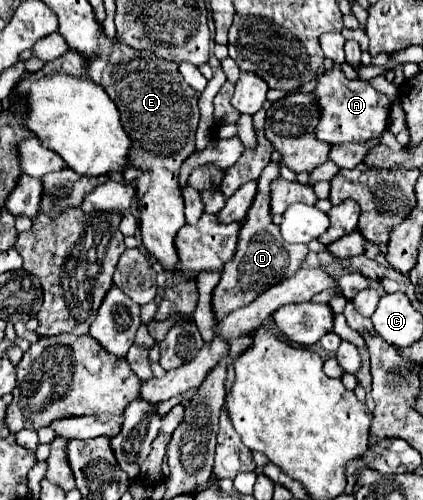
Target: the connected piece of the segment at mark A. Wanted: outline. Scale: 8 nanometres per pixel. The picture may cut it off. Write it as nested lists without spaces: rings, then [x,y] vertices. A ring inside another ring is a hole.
[[[335,66],[327,70],[313,90],[319,106],[319,124],[315,126],[315,134],[319,140],[327,144],[341,142],[367,142],[371,138],[379,138],[387,128],[387,116],[391,110],[391,102],[385,94],[377,92],[369,82],[363,80],[347,80],[345,74]]]

